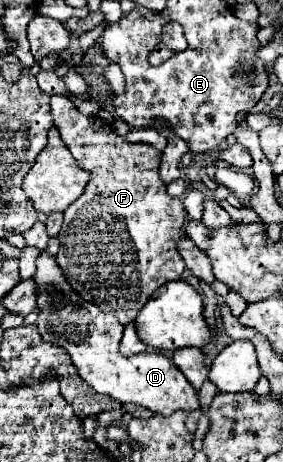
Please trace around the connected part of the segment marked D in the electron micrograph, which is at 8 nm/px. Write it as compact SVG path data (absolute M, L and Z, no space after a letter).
M45 251L37 259L35 281L39 285L37 307L43 309L37 329L43 341L51 341L67 349L81 379L85 379L97 393L105 393L121 403L141 405L153 413L161 413L163 417L171 417L175 411L193 413L201 409L197 389L191 387L183 373L165 355L155 351L131 357L121 355L117 347L125 326L113 313L103 313L97 305L79 297L57 267L55 257Z

